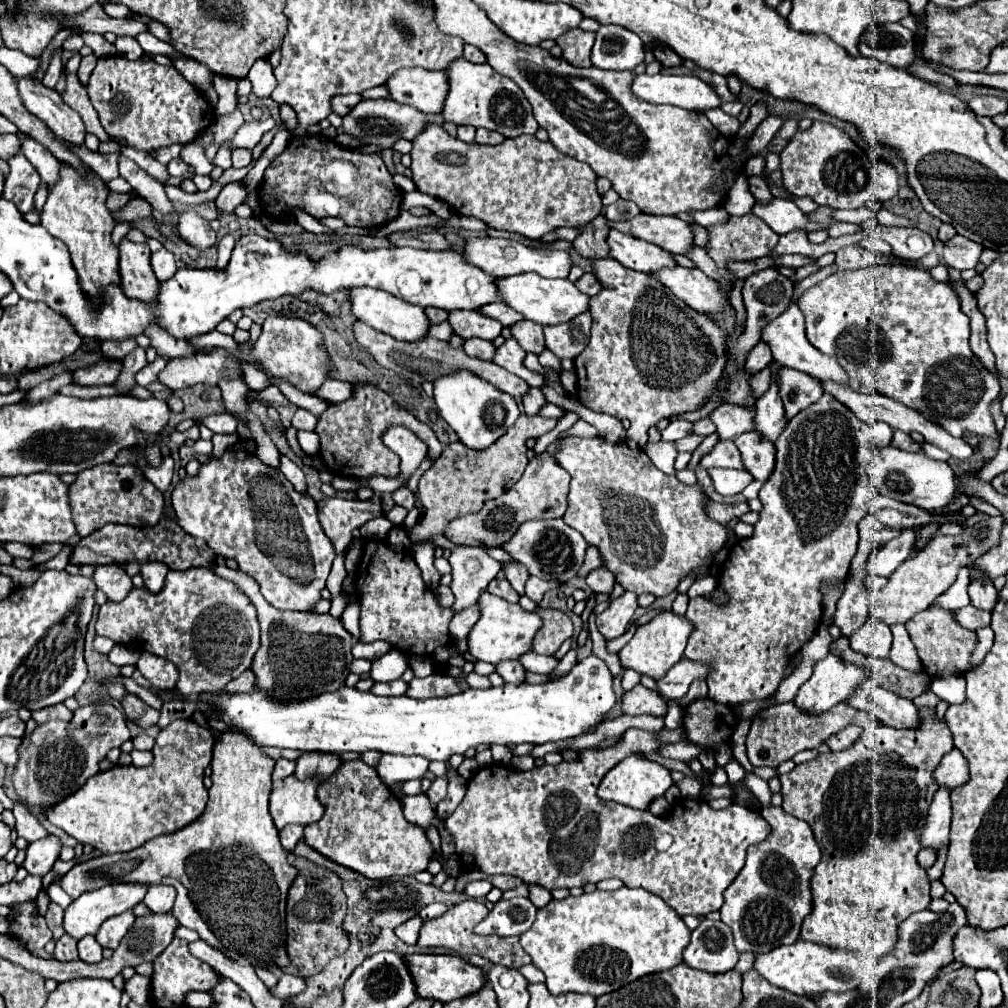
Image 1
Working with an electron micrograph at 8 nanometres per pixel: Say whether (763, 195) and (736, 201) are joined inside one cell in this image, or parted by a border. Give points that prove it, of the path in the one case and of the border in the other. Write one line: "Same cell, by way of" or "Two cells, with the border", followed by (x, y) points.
Two cells, with the border (748, 177), (750, 191), (752, 192), (752, 195), (754, 195), (754, 197), (756, 198), (757, 202)

